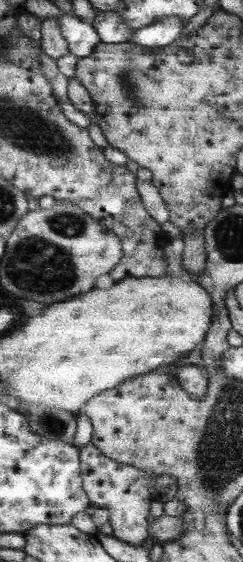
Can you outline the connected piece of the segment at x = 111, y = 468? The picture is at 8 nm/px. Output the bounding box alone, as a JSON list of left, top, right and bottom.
[79,440,160,546]

